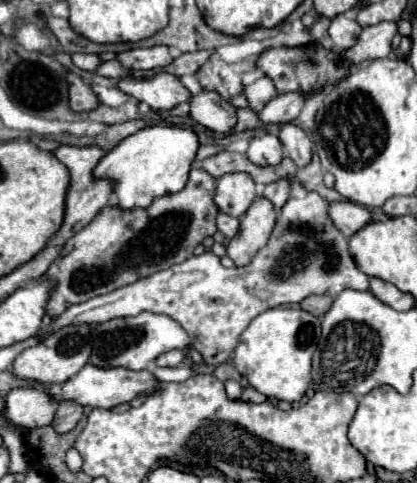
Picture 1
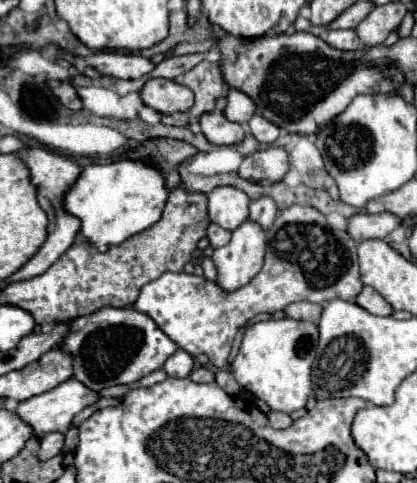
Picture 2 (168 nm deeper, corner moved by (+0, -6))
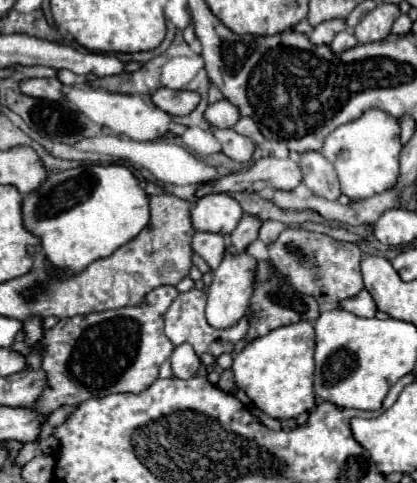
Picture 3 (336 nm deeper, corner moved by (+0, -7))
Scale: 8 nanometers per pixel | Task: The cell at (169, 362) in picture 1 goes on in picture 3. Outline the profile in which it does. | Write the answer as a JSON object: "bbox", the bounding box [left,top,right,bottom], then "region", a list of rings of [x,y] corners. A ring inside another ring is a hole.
{"bbox":[171,344,201,378],"region":[[[181,344],[173,350],[171,358],[171,368],[173,368],[173,374],[177,378],[191,378],[197,374],[197,368],[201,364],[201,360],[197,358],[197,354],[193,352],[193,348],[189,348],[189,344]]]}

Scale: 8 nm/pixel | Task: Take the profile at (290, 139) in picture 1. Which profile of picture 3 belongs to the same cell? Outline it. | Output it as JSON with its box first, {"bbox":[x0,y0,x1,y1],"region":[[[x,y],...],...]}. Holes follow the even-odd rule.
{"bbox":[301,152,339,200],"region":[[[303,152],[301,154],[301,172],[303,172],[303,184],[313,190],[315,196],[321,196],[325,200],[337,200],[339,198],[339,180],[333,172],[333,166],[325,160],[321,152]]]}

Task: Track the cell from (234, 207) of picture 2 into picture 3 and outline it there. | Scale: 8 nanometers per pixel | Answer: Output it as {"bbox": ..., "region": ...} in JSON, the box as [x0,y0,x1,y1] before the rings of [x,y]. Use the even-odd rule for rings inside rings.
{"bbox":[191,194,243,234],"region":[[[207,194],[193,206],[191,220],[199,232],[231,234],[243,216],[241,204],[229,194]]]}

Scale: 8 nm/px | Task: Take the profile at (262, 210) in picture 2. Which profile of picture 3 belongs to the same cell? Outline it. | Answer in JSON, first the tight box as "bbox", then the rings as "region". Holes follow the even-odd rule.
{"bbox":[229,214,261,252],"region":[[[245,214],[239,222],[239,226],[229,234],[229,252],[243,252],[253,240],[259,238],[259,230],[261,230],[261,220],[257,216],[249,216]]]}

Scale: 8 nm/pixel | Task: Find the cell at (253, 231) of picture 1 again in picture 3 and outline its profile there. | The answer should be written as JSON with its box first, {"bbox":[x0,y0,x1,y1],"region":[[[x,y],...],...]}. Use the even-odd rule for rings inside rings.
{"bbox":[207,252,257,328],"region":[[[225,252],[219,268],[213,270],[213,282],[211,282],[209,292],[207,292],[207,296],[209,296],[207,322],[213,328],[229,328],[229,326],[237,324],[237,320],[247,312],[251,296],[253,296],[255,274],[257,274],[257,260],[253,256],[249,256],[247,252],[241,252],[241,254]]]}

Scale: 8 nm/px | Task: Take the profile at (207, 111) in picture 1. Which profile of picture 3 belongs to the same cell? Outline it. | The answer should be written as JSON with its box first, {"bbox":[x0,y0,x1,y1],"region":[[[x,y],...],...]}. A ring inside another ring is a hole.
{"bbox":[211,128,255,162],"region":[[[211,128],[213,136],[219,140],[221,144],[221,152],[227,154],[229,158],[237,160],[237,162],[247,162],[255,150],[255,144],[247,138],[237,134],[235,130],[221,130],[221,128]]]}

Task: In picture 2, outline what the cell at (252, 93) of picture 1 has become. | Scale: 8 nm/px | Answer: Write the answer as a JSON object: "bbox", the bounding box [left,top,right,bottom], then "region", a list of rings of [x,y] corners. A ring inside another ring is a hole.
{"bbox":[221,89,255,123],"region":[[[231,89],[227,93],[227,97],[225,97],[225,101],[227,103],[225,103],[225,109],[221,111],[221,115],[225,119],[233,121],[233,123],[247,123],[253,117],[253,113],[255,113],[253,101],[245,93],[241,93],[241,91]]]}

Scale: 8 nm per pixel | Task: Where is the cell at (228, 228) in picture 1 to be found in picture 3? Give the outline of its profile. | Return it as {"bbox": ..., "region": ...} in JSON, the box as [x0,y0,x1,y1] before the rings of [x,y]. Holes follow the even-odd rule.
{"bbox":[193,232,225,270],"region":[[[197,232],[193,236],[193,252],[197,252],[211,266],[211,270],[215,270],[225,254],[225,238],[213,232]]]}

